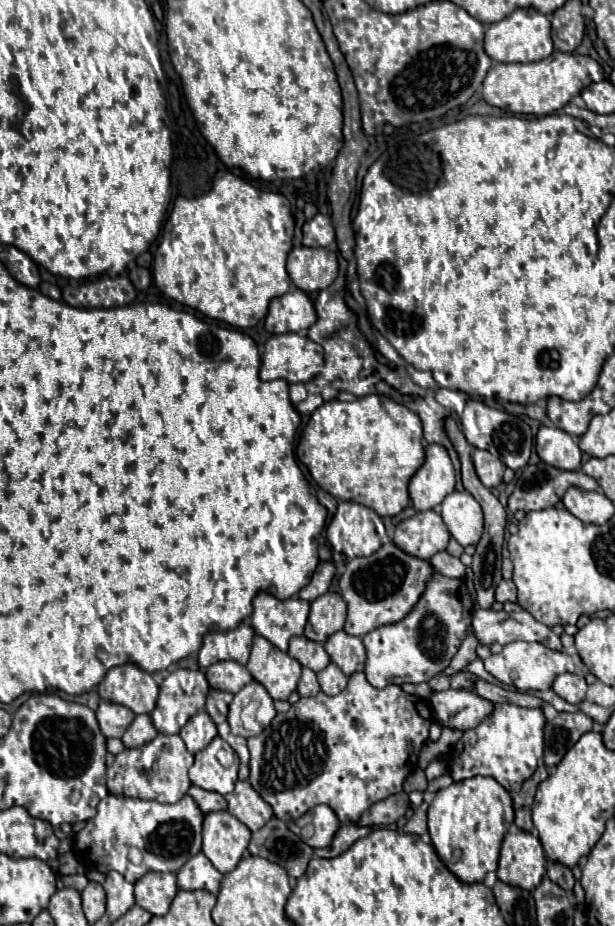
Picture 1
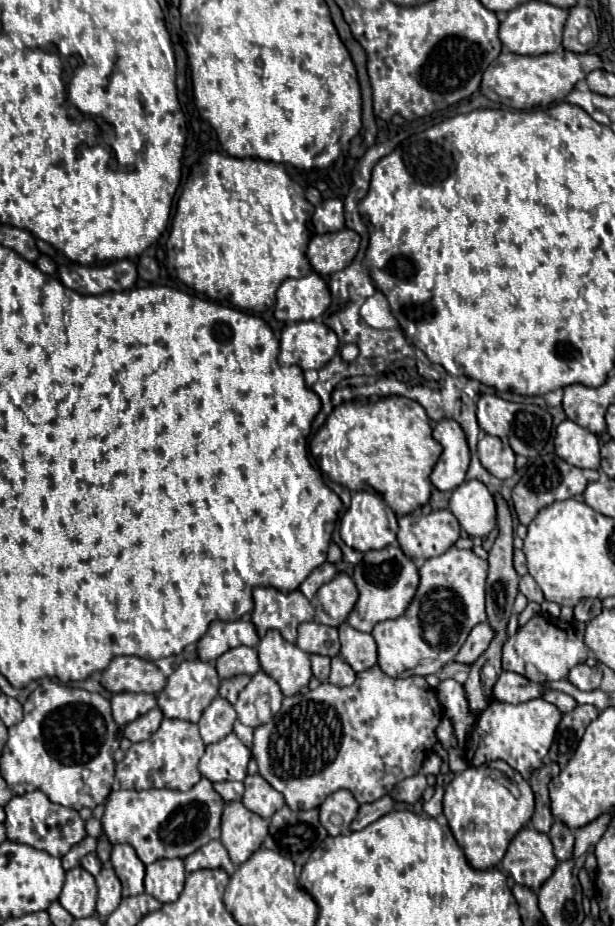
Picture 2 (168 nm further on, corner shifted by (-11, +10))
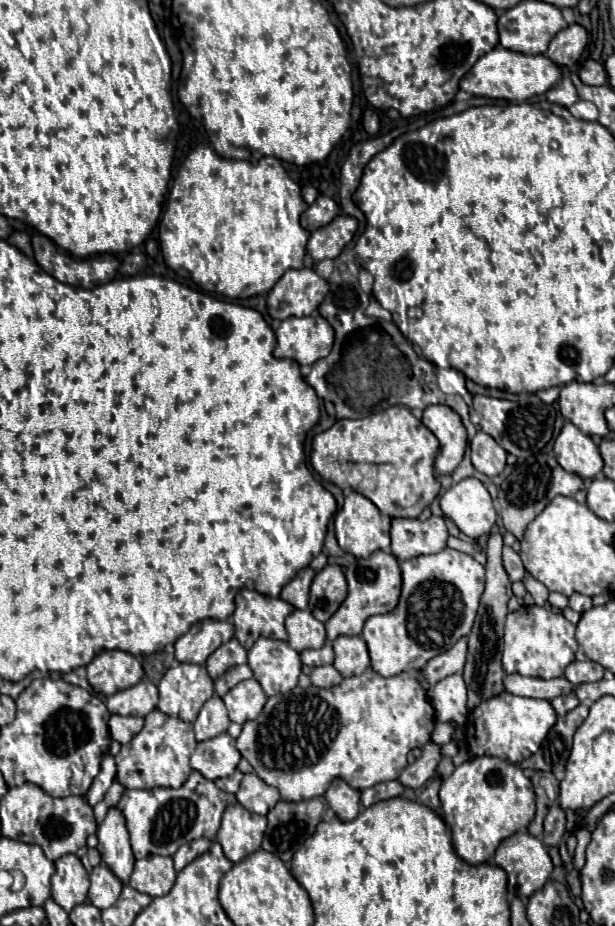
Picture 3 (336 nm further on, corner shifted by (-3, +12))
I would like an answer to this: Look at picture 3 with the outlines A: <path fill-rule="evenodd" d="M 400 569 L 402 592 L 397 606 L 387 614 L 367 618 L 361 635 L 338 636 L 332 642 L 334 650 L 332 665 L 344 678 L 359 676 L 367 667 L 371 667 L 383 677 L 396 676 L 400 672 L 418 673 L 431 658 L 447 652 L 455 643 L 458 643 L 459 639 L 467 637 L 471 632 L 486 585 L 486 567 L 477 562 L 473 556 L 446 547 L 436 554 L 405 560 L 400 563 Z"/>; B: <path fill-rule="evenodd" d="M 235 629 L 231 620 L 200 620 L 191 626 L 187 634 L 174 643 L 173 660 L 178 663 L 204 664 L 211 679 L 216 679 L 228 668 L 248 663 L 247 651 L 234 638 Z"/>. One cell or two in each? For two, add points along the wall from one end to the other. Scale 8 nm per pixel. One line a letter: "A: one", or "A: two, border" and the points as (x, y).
A: two, border (360, 635), (366, 643), (370, 666)
B: two, border (233, 638), (231, 637), (221, 643), (206, 658), (205, 663)

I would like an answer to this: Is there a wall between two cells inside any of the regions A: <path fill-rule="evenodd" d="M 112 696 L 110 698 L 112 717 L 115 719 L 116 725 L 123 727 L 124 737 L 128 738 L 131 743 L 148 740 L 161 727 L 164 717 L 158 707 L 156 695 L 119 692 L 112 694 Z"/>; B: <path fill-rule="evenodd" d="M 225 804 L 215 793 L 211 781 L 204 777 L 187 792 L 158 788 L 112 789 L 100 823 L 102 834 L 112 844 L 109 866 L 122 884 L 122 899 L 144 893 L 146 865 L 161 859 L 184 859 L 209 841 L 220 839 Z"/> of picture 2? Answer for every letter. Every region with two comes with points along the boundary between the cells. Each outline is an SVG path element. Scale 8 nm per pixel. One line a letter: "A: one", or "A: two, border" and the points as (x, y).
A: two, border (157, 707), (152, 707), (123, 727)
B: two, border (112, 845), (114, 843), (127, 843), (145, 865)

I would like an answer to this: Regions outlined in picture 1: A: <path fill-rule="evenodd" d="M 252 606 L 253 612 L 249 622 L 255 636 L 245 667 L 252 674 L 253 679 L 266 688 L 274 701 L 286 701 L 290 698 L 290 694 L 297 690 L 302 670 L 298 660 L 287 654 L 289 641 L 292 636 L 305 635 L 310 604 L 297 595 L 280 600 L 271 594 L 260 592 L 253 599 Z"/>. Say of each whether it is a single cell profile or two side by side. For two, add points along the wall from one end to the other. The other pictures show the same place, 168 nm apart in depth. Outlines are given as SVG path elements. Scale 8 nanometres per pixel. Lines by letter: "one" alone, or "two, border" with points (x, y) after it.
A: two, border (255, 635), (262, 635), (286, 652)

